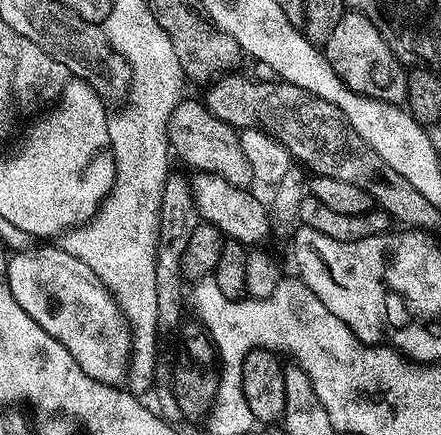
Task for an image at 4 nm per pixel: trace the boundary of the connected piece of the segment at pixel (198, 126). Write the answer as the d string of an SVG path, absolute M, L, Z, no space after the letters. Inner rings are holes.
M180 101L170 116L168 140L175 157L180 157L186 165L193 166L193 171L213 174L235 186L251 187L253 181L250 164L242 153L236 127L218 120L207 106L196 102Z

